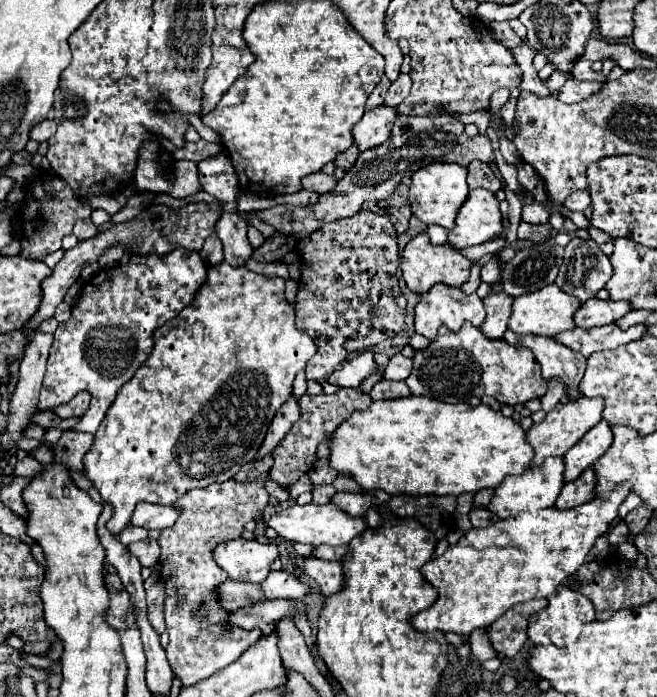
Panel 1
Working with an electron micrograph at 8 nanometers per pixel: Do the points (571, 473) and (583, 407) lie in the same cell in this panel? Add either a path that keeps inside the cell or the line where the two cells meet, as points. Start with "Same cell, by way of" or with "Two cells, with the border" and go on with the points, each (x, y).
Two cells, with the border (564, 457), (568, 450), (575, 446), (584, 437), (584, 434), (588, 433), (588, 430), (591, 430), (603, 419)

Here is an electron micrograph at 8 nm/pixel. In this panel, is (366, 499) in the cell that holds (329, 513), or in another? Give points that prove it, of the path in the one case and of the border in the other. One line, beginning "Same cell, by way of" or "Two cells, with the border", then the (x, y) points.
Two cells, with the border (332, 501), (334, 504), (336, 504), (336, 506), (339, 506), (342, 510), (344, 510), (344, 512), (348, 512), (350, 516), (364, 517)

